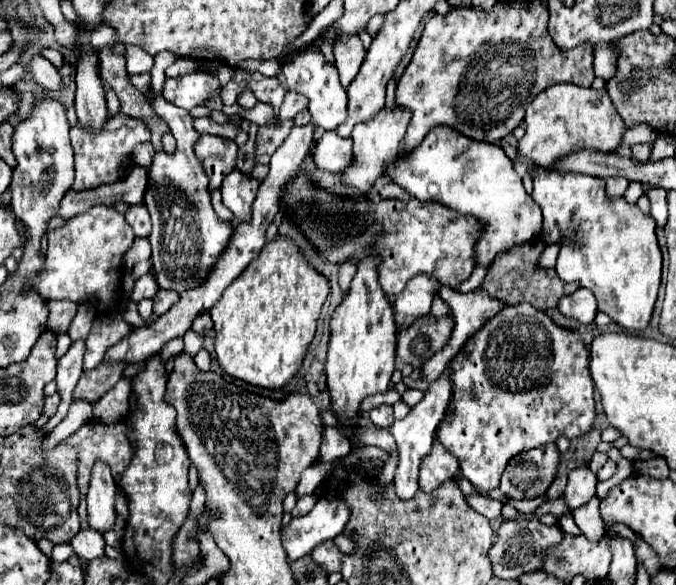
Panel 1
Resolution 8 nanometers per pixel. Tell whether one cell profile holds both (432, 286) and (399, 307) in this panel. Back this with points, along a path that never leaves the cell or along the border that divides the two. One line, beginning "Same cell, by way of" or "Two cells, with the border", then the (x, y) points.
Same cell, by way of (416, 292), (411, 298)

